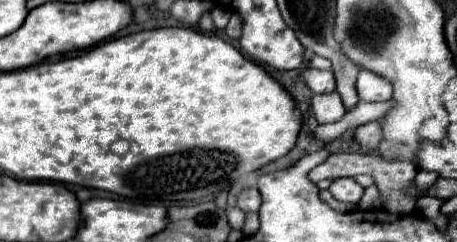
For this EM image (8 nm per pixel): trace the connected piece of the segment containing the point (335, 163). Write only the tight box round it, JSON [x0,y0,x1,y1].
[309,153,417,213]

